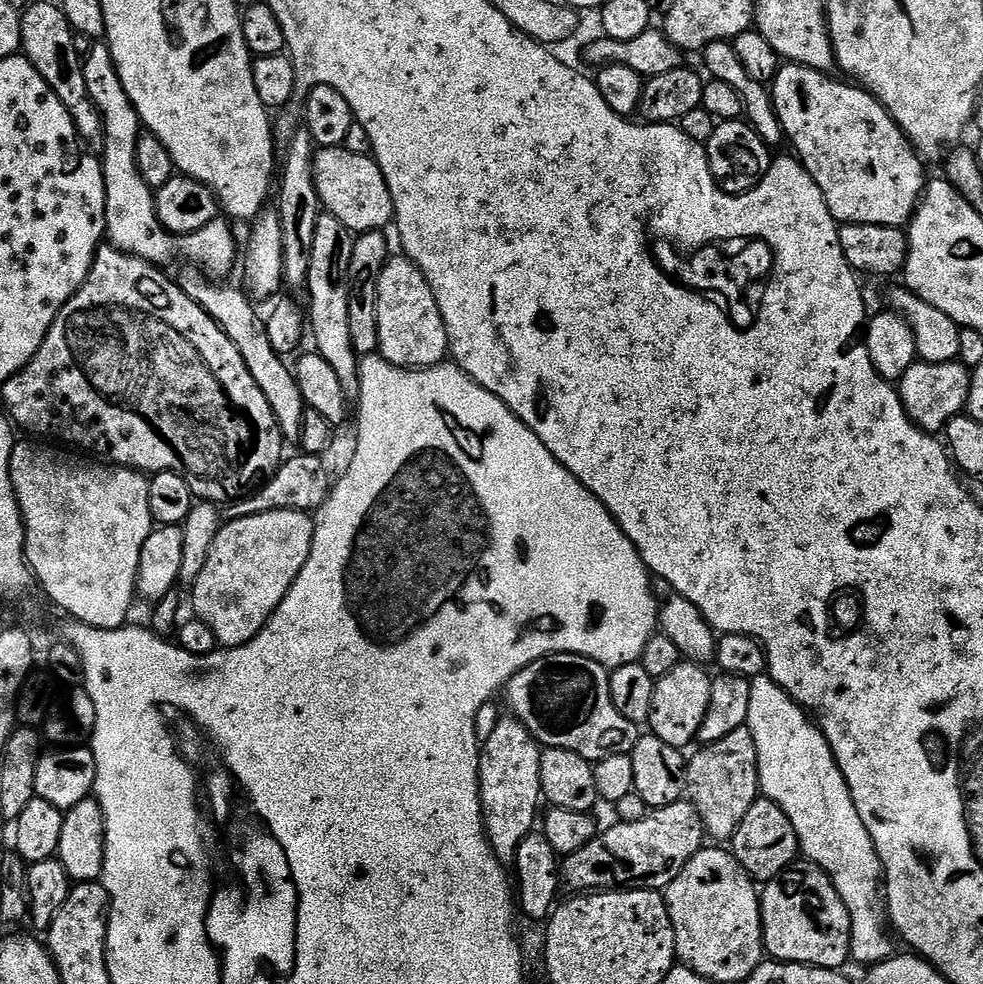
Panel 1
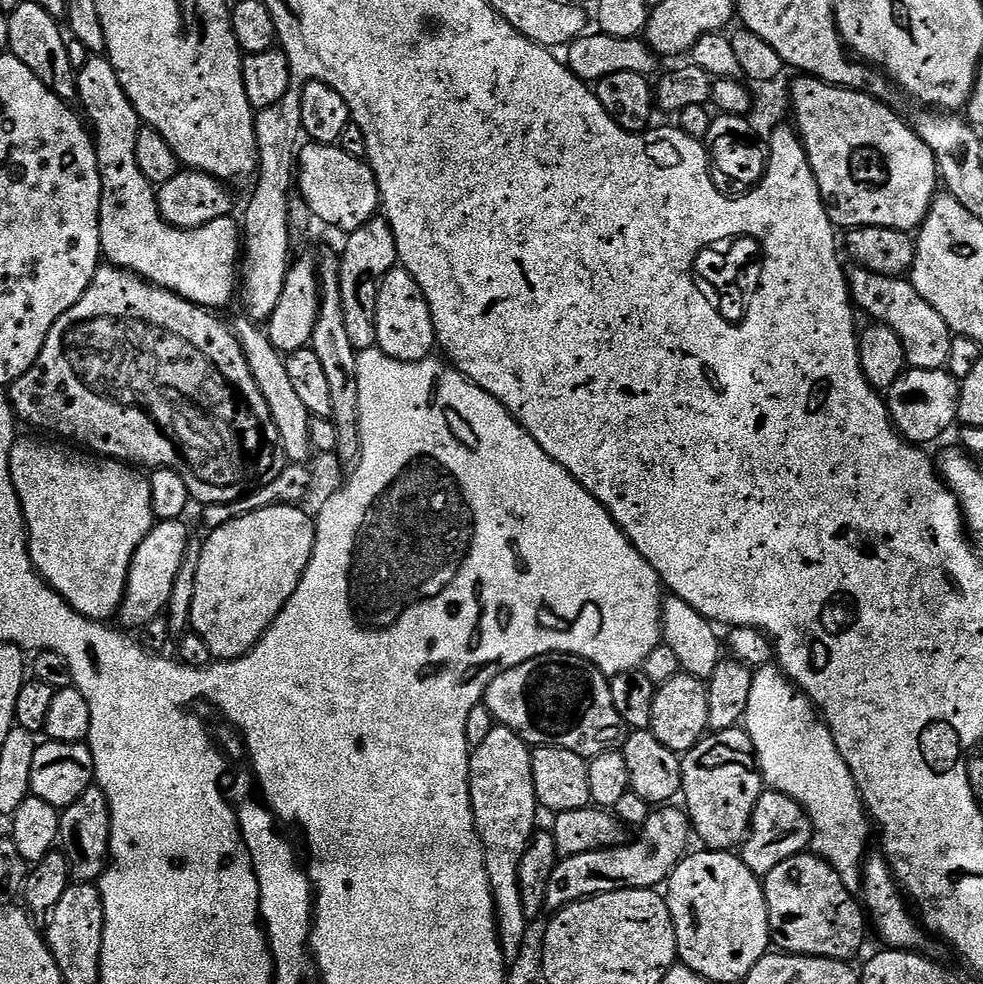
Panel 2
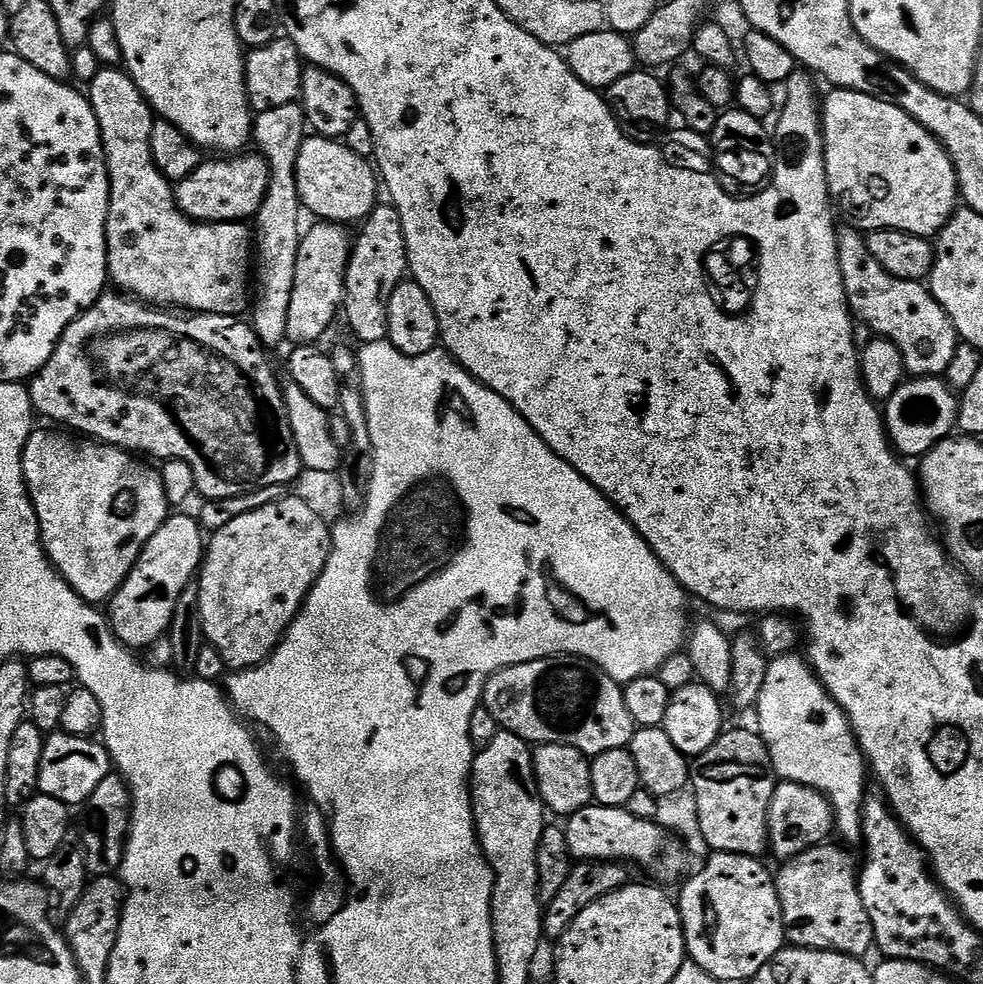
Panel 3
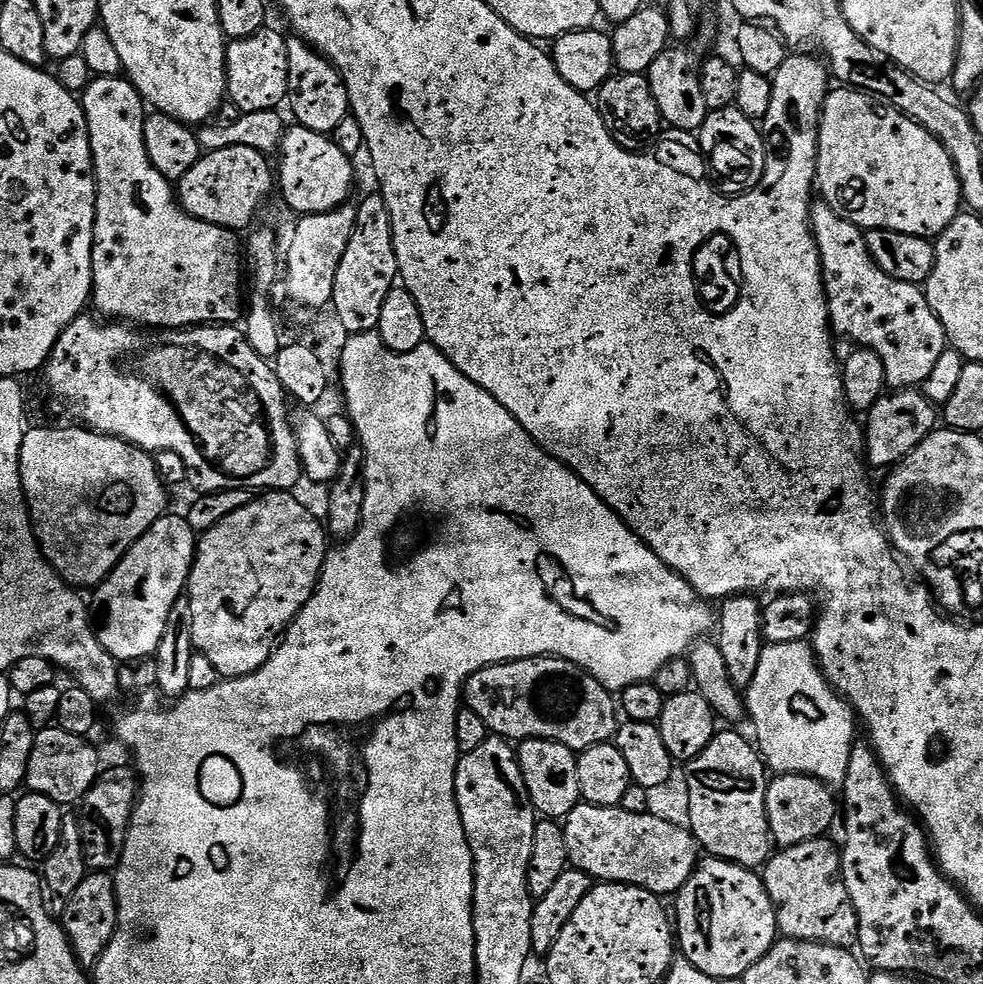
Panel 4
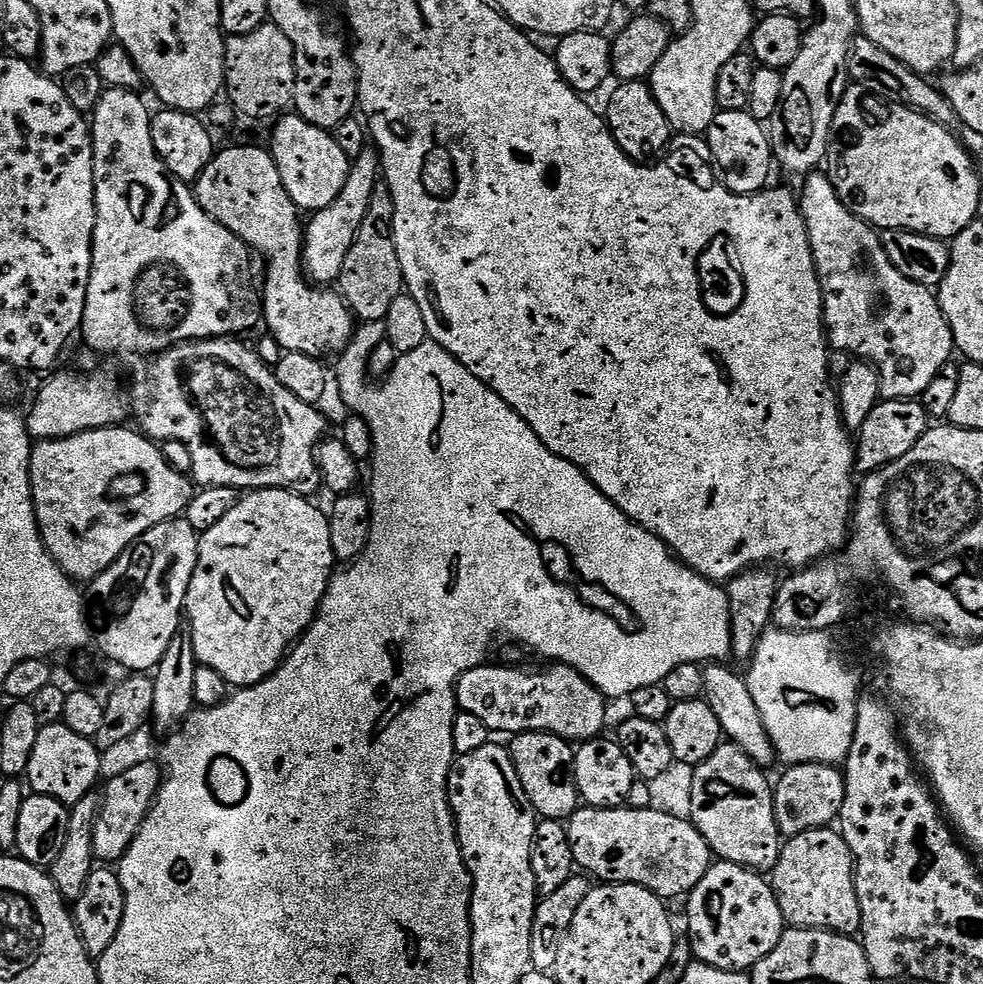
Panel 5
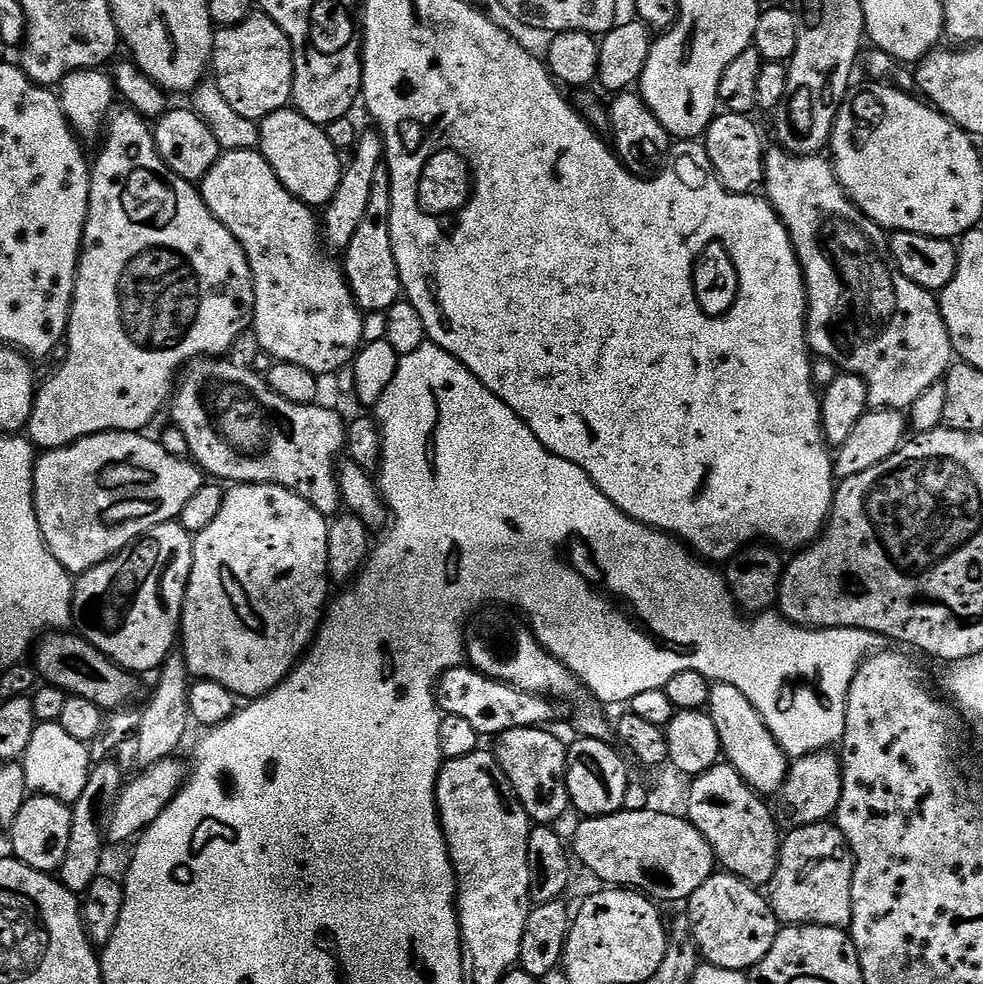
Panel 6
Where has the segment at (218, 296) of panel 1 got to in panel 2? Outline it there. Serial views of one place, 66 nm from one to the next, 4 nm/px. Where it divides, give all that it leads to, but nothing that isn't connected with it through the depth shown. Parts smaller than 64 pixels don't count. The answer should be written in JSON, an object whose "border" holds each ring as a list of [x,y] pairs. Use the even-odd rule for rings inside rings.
{"border":[[[241,318],[237,324],[234,324],[234,331],[246,354],[246,362],[254,374],[254,382],[258,382],[258,390],[262,390],[270,406],[270,414],[274,418],[274,426],[278,426],[285,457],[291,463],[307,465],[314,456],[310,442],[312,416],[306,410],[306,406],[302,406],[302,398],[298,398],[294,385],[290,382],[290,370],[286,370],[285,357],[271,344],[267,331],[259,323]]]}

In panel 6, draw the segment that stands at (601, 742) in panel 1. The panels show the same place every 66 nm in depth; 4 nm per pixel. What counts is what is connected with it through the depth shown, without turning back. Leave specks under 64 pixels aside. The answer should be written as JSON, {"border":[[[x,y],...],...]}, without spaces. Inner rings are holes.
{"border":[[[461,666],[446,670],[436,685],[436,700],[440,704],[440,711],[443,715],[466,718],[466,722],[470,722],[470,726],[474,726],[474,730],[478,730],[481,737],[484,738],[488,738],[488,736],[489,738],[495,738],[500,733],[511,728],[538,728],[551,725],[548,723],[559,718],[561,708],[557,701],[547,696],[530,694],[529,692],[518,690],[509,684],[491,680],[490,677],[483,676],[481,672],[476,671],[471,666]]]}

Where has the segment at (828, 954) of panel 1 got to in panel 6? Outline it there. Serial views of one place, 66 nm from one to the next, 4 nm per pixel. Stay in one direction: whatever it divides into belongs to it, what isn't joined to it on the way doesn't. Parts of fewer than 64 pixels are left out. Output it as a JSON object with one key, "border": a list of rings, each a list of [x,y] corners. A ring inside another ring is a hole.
{"border":[[[835,823],[793,828],[783,837],[780,861],[770,885],[772,913],[784,926],[817,924],[847,929],[852,923],[852,869],[854,857],[848,840]]]}

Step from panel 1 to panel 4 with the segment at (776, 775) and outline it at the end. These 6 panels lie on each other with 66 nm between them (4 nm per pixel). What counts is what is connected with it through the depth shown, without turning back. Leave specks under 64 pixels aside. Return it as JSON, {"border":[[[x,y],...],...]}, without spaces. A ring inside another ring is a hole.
{"border":[[[807,643],[768,644],[764,647],[758,670],[746,690],[746,708],[750,720],[752,716],[756,723],[754,740],[758,751],[773,773],[812,776],[829,786],[843,785],[850,766],[850,754],[857,739],[854,709],[824,677],[816,653]]]}

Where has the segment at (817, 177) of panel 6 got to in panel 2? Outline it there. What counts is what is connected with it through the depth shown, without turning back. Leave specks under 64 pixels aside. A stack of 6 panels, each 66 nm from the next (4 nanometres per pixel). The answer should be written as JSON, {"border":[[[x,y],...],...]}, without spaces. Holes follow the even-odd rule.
{"border":[[[853,267],[847,273],[848,290],[852,294],[852,303],[861,313],[872,316],[877,324],[885,324],[898,338],[904,347],[904,358],[908,368],[934,370],[947,365],[950,358],[950,346],[954,334],[946,326],[942,314],[914,290],[914,286],[907,279],[895,276],[883,276],[872,272],[868,268]]]}

